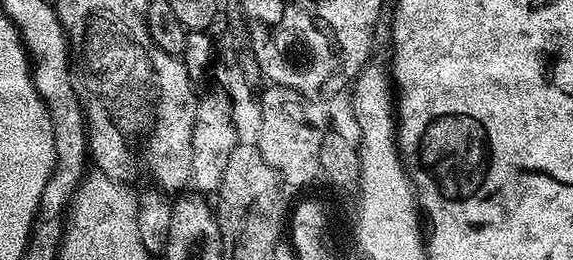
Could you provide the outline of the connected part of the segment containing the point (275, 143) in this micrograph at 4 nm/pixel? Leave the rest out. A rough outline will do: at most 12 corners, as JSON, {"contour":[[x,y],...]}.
{"contour":[[264,85],[258,148],[288,187],[320,177],[296,90]]}

